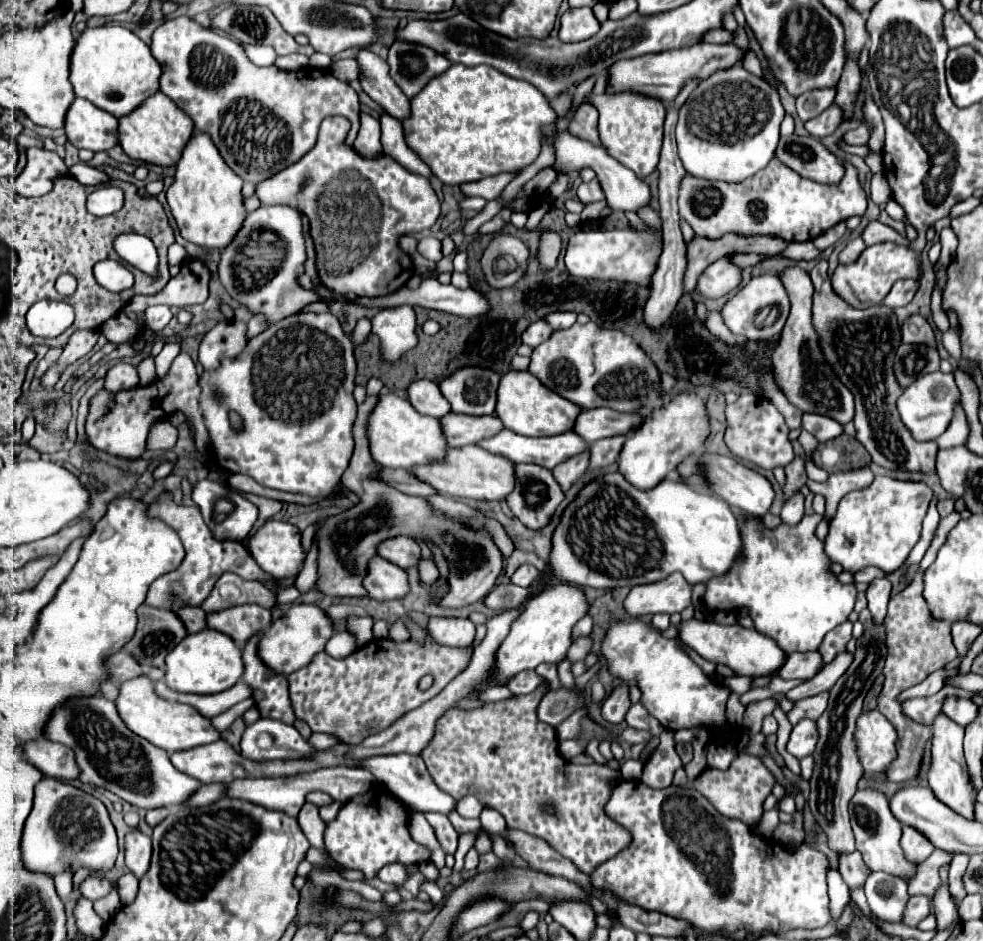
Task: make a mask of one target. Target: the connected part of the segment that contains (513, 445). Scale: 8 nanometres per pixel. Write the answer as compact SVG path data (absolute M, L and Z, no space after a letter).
M501 430L497 436L479 442L491 454L501 454L513 462L529 462L553 470L573 454L583 454L589 444L573 432L551 436L551 438L527 438L511 430Z

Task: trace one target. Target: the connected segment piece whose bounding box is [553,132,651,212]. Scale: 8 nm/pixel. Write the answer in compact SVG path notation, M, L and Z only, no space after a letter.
M563 132L555 138L555 154L557 154L557 158L555 158L553 168L557 170L557 166L559 166L559 172L571 172L571 170L579 172L581 168L593 168L597 172L601 188L607 196L609 208L621 210L621 212L635 212L635 210L641 210L651 204L649 186L641 178L637 178L629 168L619 164L615 158L611 158L603 148L593 146L591 142L583 142L579 138L571 136L569 132Z

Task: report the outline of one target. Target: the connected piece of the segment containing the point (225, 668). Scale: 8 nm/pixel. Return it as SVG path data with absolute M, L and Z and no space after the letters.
M203 630L197 634L187 634L183 642L179 642L165 658L165 684L177 692L191 694L217 694L223 692L241 678L243 660L241 648L225 634L217 630Z

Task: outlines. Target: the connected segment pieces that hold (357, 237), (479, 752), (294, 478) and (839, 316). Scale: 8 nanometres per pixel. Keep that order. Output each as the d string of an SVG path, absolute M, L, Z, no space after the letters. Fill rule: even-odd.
M343 116L325 118L315 148L297 164L257 184L257 198L263 204L297 206L309 218L319 282L331 292L331 296L389 296L403 288L413 276L411 256L399 248L399 238L431 228L441 214L441 204L425 176L409 172L387 154L379 154L375 158L357 154L353 146L345 144L345 134L347 120ZM305 178L309 178L309 184L301 188Z
M549 682L541 686L541 690L535 690L527 696L511 696L501 702L487 702L479 708L453 708L447 710L437 720L435 734L431 742L421 752L421 758L437 782L441 790L451 794L455 800L461 800L463 796L477 796L477 800L485 808L495 808L501 812L507 820L507 828L523 830L533 836L539 836L547 840L559 854L569 858L581 872L591 874L601 862L607 862L609 858L615 858L625 846L631 842L629 830L617 826L607 814L605 804L611 798L613 786L617 782L623 782L621 770L613 770L609 766L599 764L571 764L569 760L561 758L557 750L557 734L555 728L541 722L537 718L537 706L541 698L551 690ZM543 802L553 802L555 812L553 816L545 814L541 810Z
M293 314L289 318L283 318L281 322L271 324L265 332L253 336L245 350L235 356L235 358L225 358L225 362L221 362L221 366L217 370L205 370L199 378L199 386L201 386L201 414L205 420L205 426L209 430L209 440L211 440L211 458L217 464L219 470L229 472L229 474L247 474L251 476L255 482L259 482L265 488L275 488L281 492L291 492L291 494L305 494L305 496L329 496L335 490L335 484L341 480L349 458L353 454L353 418L357 418L357 402L353 398L353 390L355 390L355 356L353 356L353 344L349 340L349 336L345 336L339 320L333 314ZM213 390L217 390L219 394L225 394L221 402L213 400L211 394ZM229 412L237 412L241 416L241 430L235 430L229 422Z
M819 260L817 266L809 272L809 276L815 286L813 328L817 330L825 362L833 366L837 378L855 396L857 440L867 448L873 462L881 468L893 472L901 470L901 472L935 474L937 444L933 440L931 442L913 440L913 436L903 426L895 408L895 400L899 398L901 388L893 376L893 360L895 360L895 350L901 344L901 332L893 310L881 304L869 306L865 310L849 306L831 288L831 280L827 276L827 260Z

